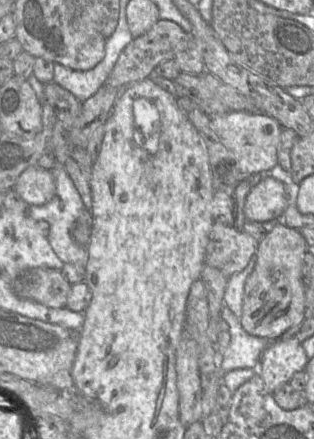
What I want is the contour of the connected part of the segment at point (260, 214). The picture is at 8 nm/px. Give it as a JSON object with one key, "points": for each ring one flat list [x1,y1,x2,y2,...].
{"points":[[264,175,250,189,244,204,244,215,249,221,266,222,281,218,287,206,285,185,270,175]]}

